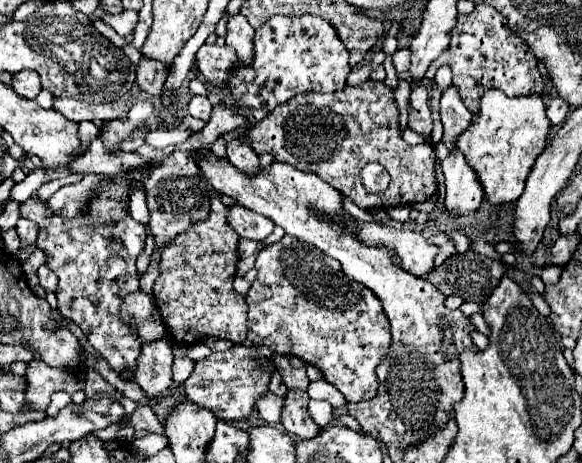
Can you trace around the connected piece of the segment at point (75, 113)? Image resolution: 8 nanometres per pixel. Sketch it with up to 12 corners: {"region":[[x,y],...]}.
{"region":[[134,96],[110,104],[56,98],[54,108],[68,120],[124,118]]}

